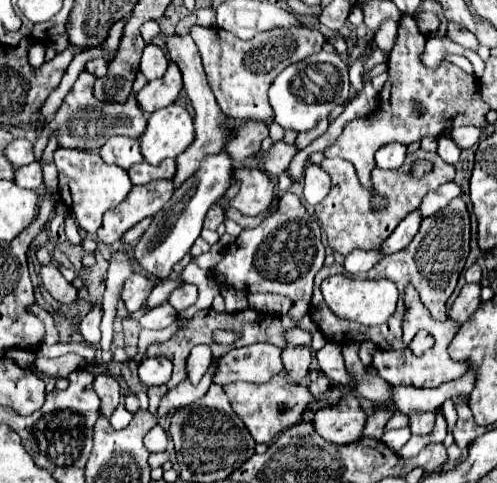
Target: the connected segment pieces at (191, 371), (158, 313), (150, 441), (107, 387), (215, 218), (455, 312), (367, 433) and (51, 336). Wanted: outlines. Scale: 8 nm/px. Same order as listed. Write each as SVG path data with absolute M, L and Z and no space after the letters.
M196 345L188 359L186 359L186 371L188 371L188 381L190 383L198 383L204 373L208 371L210 367L210 361L212 361L212 353L210 353L210 347L208 345Z
M166 301L166 303L162 303L162 305L150 309L150 311L140 319L140 325L142 325L144 329L164 329L164 327L168 327L168 325L174 323L176 315L178 315L178 311Z
M156 425L156 427L152 427L150 431L148 431L148 435L144 437L144 445L146 445L146 449L148 451L164 451L166 449L166 441L168 441L168 437L166 437L166 431L160 427L160 425Z
M96 373L94 375L94 383L92 383L94 391L98 393L102 405L100 405L100 411L110 417L112 411L116 409L118 401L120 401L120 385L116 381L116 377L108 375L108 373Z
M210 207L210 211L206 214L204 219L204 227L212 231L216 231L216 227L224 221L224 211L220 207Z
M466 283L452 303L450 317L456 319L458 323L464 323L480 305L480 285L478 283Z
M378 411L378 413L370 415L368 417L368 423L364 427L364 437L380 439L382 437L382 429L384 429L384 425L386 425L386 421L388 421L390 415L392 415L390 411Z
M32 305L32 307L30 307L30 311L32 311L32 313L36 313L36 315L38 315L38 317L44 321L45 336L43 339L43 344L57 344L59 340L59 334L56 325L54 325L54 319L52 319L52 315L50 315L48 311L44 311L40 305Z

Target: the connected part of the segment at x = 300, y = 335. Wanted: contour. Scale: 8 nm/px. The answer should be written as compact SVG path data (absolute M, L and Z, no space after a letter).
M292 329L286 333L286 341L290 345L310 345L312 343L312 335L302 331L302 329Z

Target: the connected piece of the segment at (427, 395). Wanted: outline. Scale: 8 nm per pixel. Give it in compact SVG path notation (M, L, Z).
M466 371L462 379L454 379L448 383L442 383L436 389L414 389L414 387L394 387L392 401L402 413L412 411L438 411L446 399L450 399L456 393L472 393L472 371Z

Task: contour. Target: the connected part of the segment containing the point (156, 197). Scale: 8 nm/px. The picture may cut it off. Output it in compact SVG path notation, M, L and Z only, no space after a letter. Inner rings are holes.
M154 181L148 185L134 187L120 205L104 213L102 227L98 229L98 239L108 245L120 241L122 235L138 221L156 215L156 211L164 207L172 193L174 193L172 181Z

